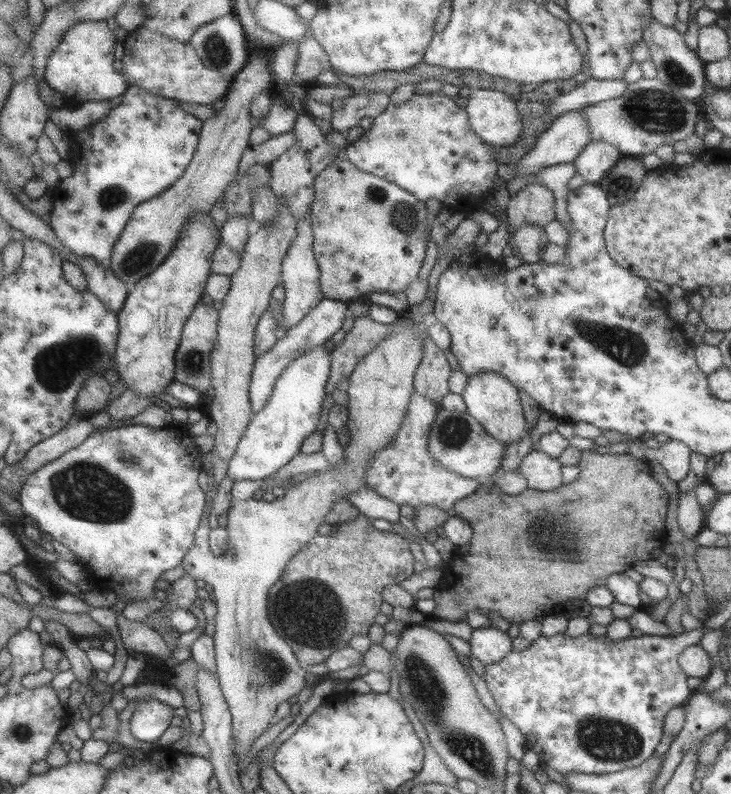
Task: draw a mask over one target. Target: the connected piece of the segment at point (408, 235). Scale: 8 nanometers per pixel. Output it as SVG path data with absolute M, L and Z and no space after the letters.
M345 157L329 163L315 176L310 202L312 250L320 272L322 295L351 302L372 292L403 292L417 278L425 256L430 227L425 203L391 182L357 170Z

